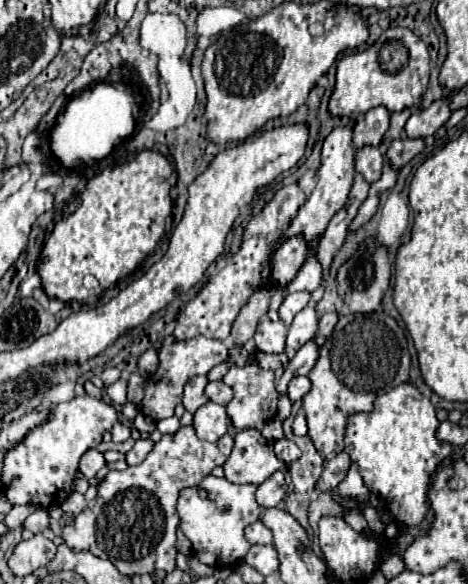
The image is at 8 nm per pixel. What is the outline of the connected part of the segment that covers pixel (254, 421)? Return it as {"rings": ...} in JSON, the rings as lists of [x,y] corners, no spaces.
{"rings":[[[249,348],[249,360],[245,366],[229,366],[227,374],[223,376],[223,382],[233,388],[233,400],[227,404],[227,414],[235,428],[257,428],[271,420],[277,414],[277,390],[275,390],[275,374],[271,370],[263,370],[255,358],[257,348]]]}

